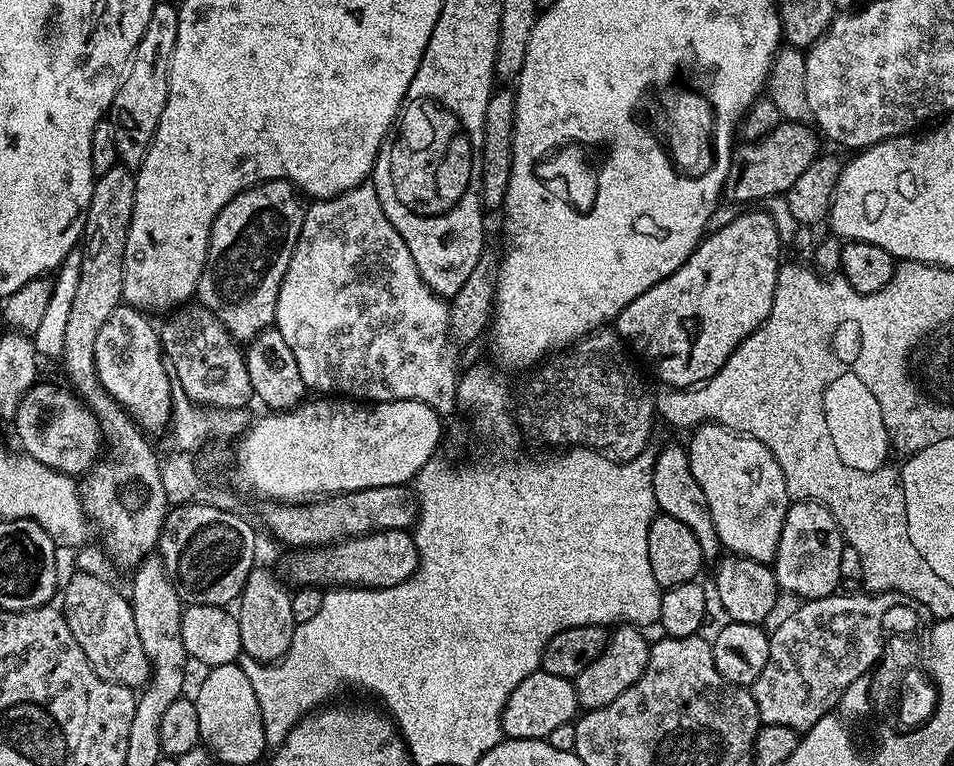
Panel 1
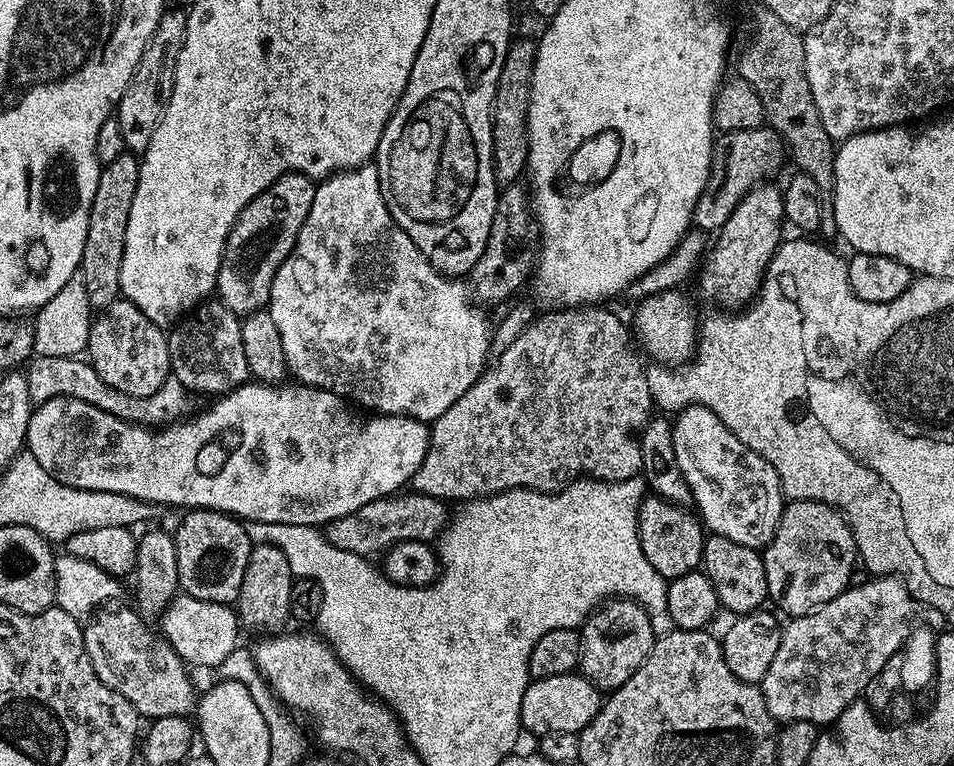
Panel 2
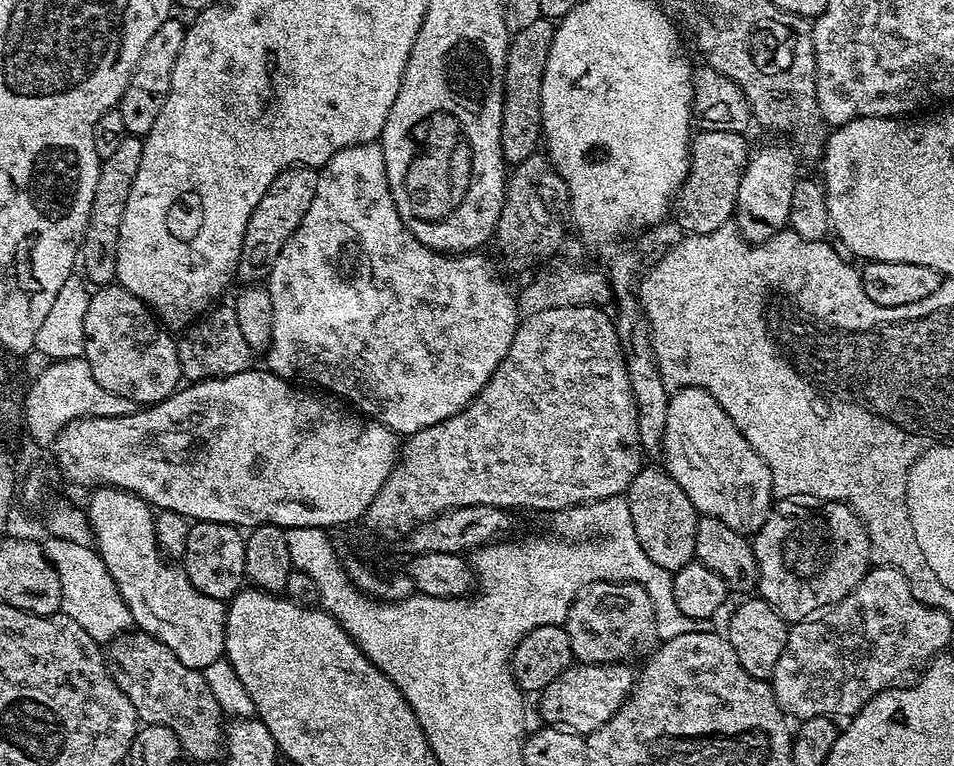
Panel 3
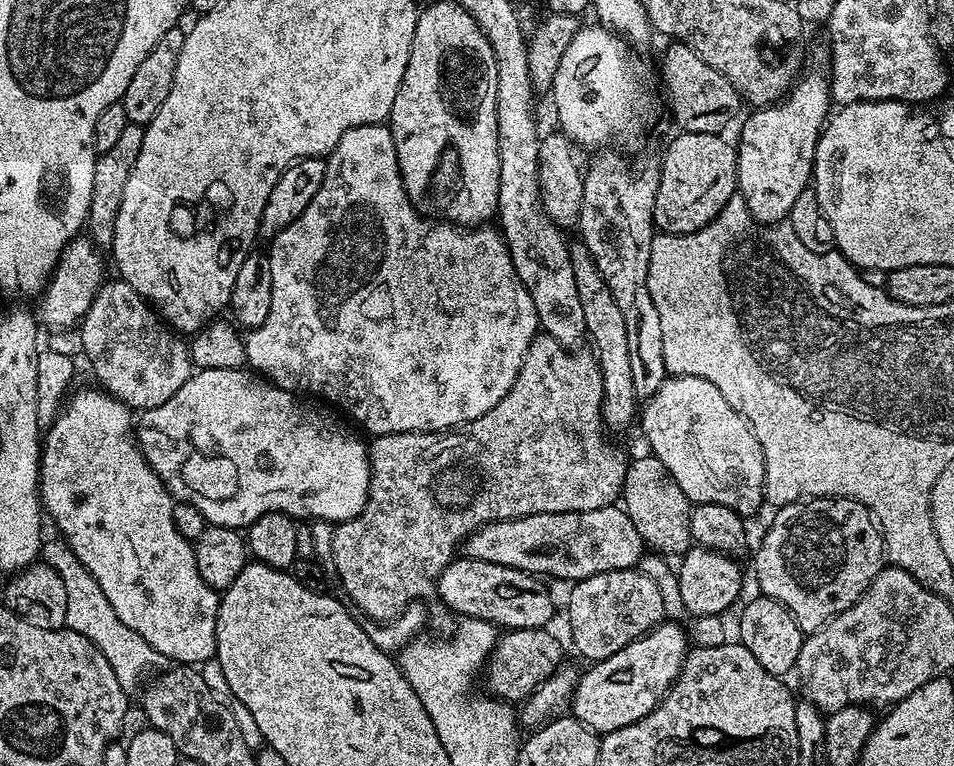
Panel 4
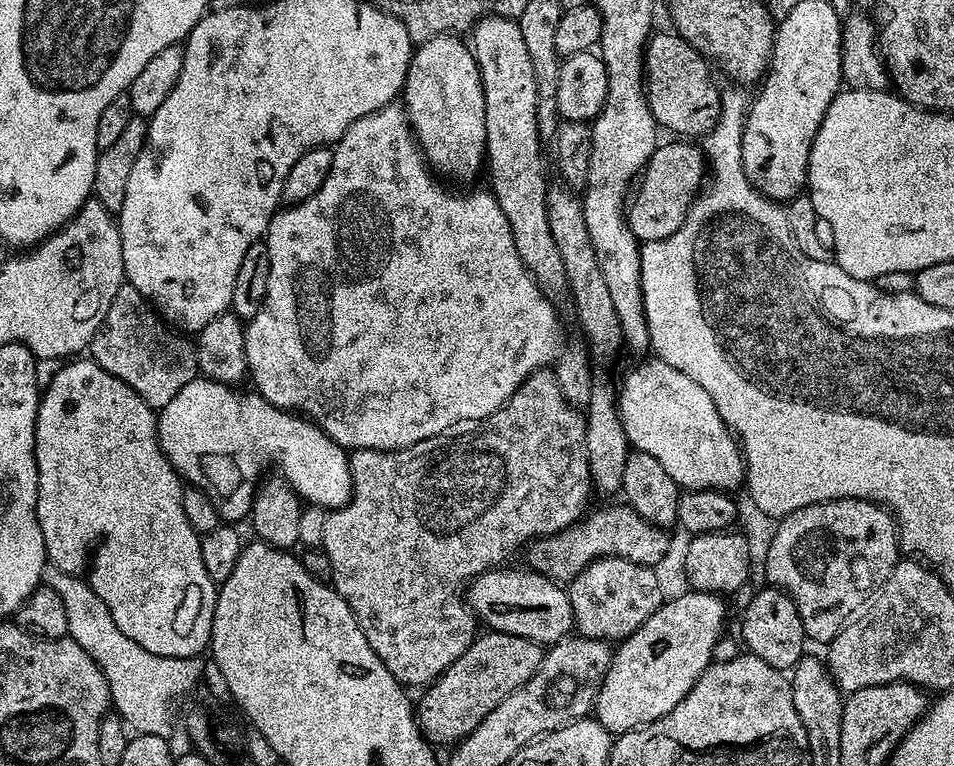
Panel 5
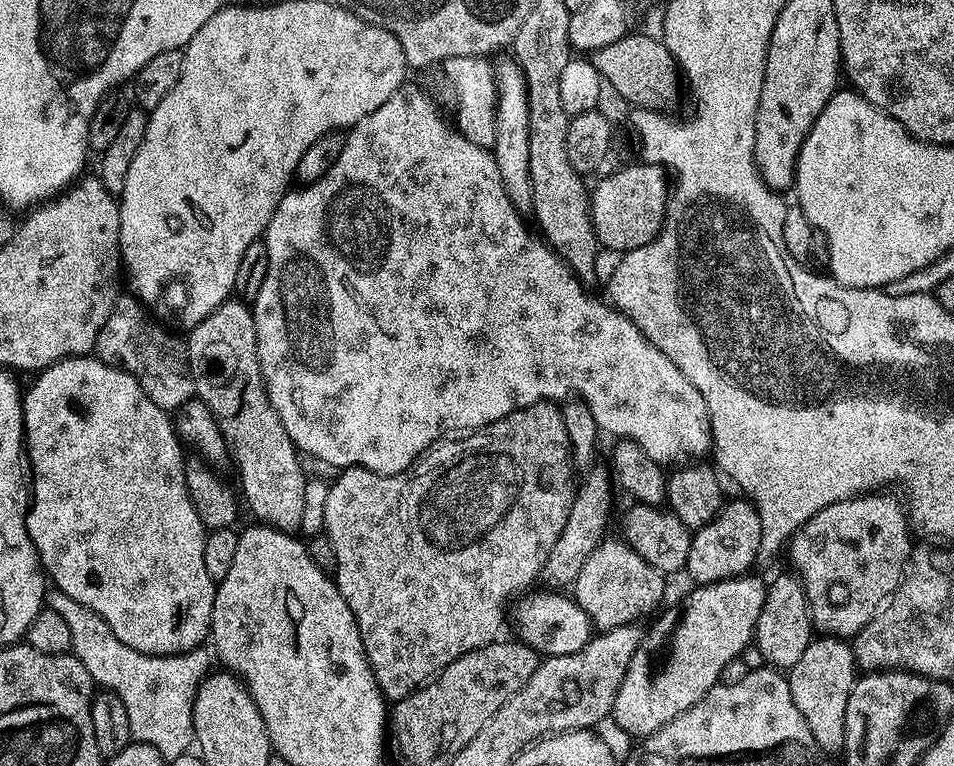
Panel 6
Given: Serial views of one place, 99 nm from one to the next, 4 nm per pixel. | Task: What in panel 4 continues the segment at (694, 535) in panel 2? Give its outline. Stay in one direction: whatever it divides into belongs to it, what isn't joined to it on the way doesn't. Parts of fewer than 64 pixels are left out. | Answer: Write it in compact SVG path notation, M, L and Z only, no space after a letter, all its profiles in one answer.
M645 454L629 463L624 479L622 507L627 512L630 522L634 522L634 530L638 530L645 545L653 553L663 554L668 558L673 558L672 556L680 558L689 548L693 547L694 541L690 534L690 514L694 505L686 498L682 486L674 482L670 470L662 466L657 456Z

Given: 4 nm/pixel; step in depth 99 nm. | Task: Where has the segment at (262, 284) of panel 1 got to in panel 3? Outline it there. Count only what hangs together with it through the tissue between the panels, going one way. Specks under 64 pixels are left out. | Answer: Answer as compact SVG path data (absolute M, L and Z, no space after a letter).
M307 166L287 168L270 186L270 190L258 202L254 214L250 214L250 222L246 226L246 238L242 242L240 255L239 279L244 282L267 281L270 270L274 266L274 258L282 254L282 246L298 230L302 218L306 218L306 210L310 210L310 202L314 202L314 190L318 190L319 171Z

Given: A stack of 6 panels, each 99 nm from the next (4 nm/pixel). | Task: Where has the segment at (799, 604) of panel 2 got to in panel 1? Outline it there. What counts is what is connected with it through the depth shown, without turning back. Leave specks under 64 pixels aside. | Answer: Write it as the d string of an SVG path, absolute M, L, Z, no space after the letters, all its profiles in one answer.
M816 500L789 503L774 561L776 583L781 593L800 596L801 601L833 595L839 589L836 587L840 584L840 571L844 568L844 552L844 536L834 514L825 504Z

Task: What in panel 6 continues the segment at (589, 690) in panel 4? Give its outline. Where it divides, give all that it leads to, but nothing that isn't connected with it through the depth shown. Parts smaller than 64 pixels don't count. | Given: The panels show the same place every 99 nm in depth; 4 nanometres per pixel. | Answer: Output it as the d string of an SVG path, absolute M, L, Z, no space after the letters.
M752 575L731 576L728 580L693 587L693 592L681 602L677 612L666 613L649 632L643 633L640 649L634 654L612 703L611 719L616 719L622 731L630 732L635 738L658 731L666 722L701 700L723 677L724 667L737 659L747 644L749 647L753 643L766 584Z

